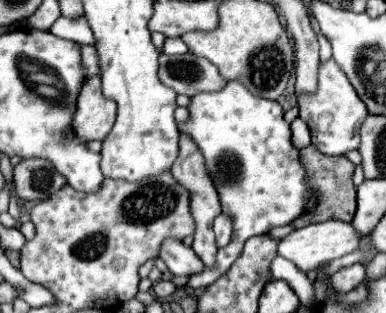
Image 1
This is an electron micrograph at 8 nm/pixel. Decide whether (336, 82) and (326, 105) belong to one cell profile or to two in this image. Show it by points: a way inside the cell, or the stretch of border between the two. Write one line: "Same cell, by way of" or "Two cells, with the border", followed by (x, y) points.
Same cell, by way of (334, 94)

